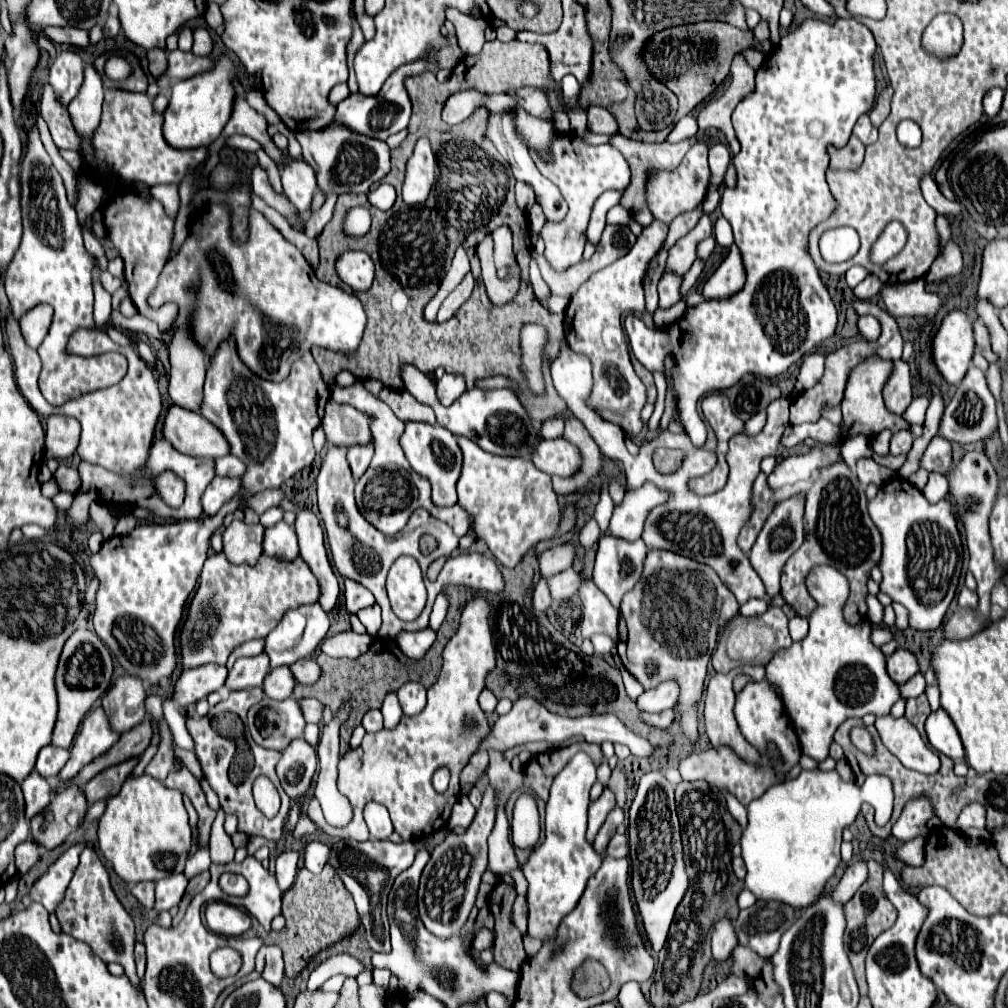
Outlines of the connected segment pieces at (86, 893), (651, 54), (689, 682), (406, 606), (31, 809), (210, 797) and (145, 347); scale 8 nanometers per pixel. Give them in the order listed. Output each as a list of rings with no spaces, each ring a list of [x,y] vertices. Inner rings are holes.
[[[86,846],[81,854],[78,869],[66,887],[64,899],[56,907],[56,917],[64,933],[90,945],[90,949],[104,963],[120,963],[134,985],[140,985],[134,967],[134,921],[122,907],[110,887],[110,875],[95,851]]]
[[[702,21],[694,25],[680,25],[672,29],[664,29],[654,35],[648,43],[644,59],[654,73],[680,101],[680,109],[676,121],[688,115],[696,105],[700,105],[730,73],[732,57],[754,45],[752,31],[740,31],[728,23],[720,21]]]
[[[648,551],[640,583],[634,591],[626,593],[622,601],[618,643],[622,665],[644,689],[654,689],[666,679],[678,683],[680,697],[674,711],[680,731],[690,743],[698,741],[698,701],[704,687],[706,667],[716,647],[718,631],[736,613],[736,597],[708,565],[672,551]],[[648,659],[658,661],[658,675],[654,677],[644,673]]]
[[[398,557],[386,579],[388,597],[394,613],[404,621],[414,621],[426,605],[426,587],[420,565],[414,557]]]
[[[32,771],[24,783],[22,783],[22,793],[24,793],[24,801],[26,801],[26,817],[28,823],[34,815],[38,815],[40,811],[44,811],[50,803],[50,783],[48,779],[44,779],[38,771]]]
[[[203,778],[200,780],[200,782],[201,782],[203,791],[205,792],[208,805],[217,812],[220,808],[218,796],[213,791],[213,789],[210,787],[206,779]]]
[[[141,341],[136,342],[136,348],[140,355],[140,357],[153,369],[157,369],[156,359],[153,353],[151,352],[151,348],[148,344],[143,343]]]

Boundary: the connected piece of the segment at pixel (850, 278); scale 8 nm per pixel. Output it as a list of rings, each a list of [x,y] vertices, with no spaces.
[[[853,266],[845,274],[847,284],[853,289],[868,276],[868,271],[862,266]]]

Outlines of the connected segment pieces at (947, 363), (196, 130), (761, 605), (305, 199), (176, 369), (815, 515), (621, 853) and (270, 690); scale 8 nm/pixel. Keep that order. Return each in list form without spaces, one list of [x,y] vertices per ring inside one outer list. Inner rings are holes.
[[[950,311],[936,335],[932,337],[932,361],[938,373],[950,383],[958,385],[970,367],[974,355],[972,323],[964,311]]]
[[[228,57],[216,59],[216,69],[198,73],[190,79],[176,81],[172,85],[172,97],[164,111],[164,139],[174,149],[198,149],[210,145],[224,129],[232,115],[232,103],[236,91],[230,79],[236,77],[236,67]]]
[[[750,599],[740,607],[740,613],[744,617],[754,617],[754,615],[766,613],[770,605],[772,605],[772,599]]]
[[[286,159],[280,167],[284,195],[296,205],[300,213],[310,211],[312,197],[316,193],[314,169],[302,159]]]
[[[182,327],[170,343],[170,399],[188,411],[200,411],[200,401],[204,399],[204,375],[204,351],[192,341],[190,329],[186,333]]]
[[[846,463],[832,465],[820,471],[820,477],[814,481],[812,489],[806,493],[806,541],[802,547],[788,559],[782,569],[782,599],[796,611],[800,617],[810,617],[814,605],[810,593],[802,593],[802,581],[808,573],[818,565],[832,565],[836,567],[850,583],[850,601],[852,609],[844,609],[844,619],[854,625],[866,617],[866,603],[864,597],[868,593],[866,581],[870,577],[870,569],[880,561],[882,555],[882,539],[872,523],[868,509],[866,509],[866,495],[864,485],[858,477],[846,467]]]
[[[616,833],[610,839],[610,843],[606,845],[606,855],[610,855],[610,857],[628,857],[628,837]]]
[[[276,667],[268,673],[268,677],[264,677],[264,695],[270,697],[270,699],[276,699],[276,701],[282,701],[282,699],[288,699],[292,695],[292,689],[294,689],[296,681],[290,673],[288,667]]]

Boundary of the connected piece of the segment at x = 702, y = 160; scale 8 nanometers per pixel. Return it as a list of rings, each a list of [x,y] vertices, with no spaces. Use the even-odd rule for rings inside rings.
[[[704,143],[692,145],[692,149],[686,153],[683,161],[672,172],[651,171],[646,185],[648,209],[654,215],[654,219],[660,219],[662,223],[672,223],[674,217],[694,211],[706,197],[710,185],[710,169],[708,169],[708,147]],[[686,187],[686,189],[684,189]],[[676,189],[676,191],[674,191]],[[682,189],[682,191],[680,191]]]

